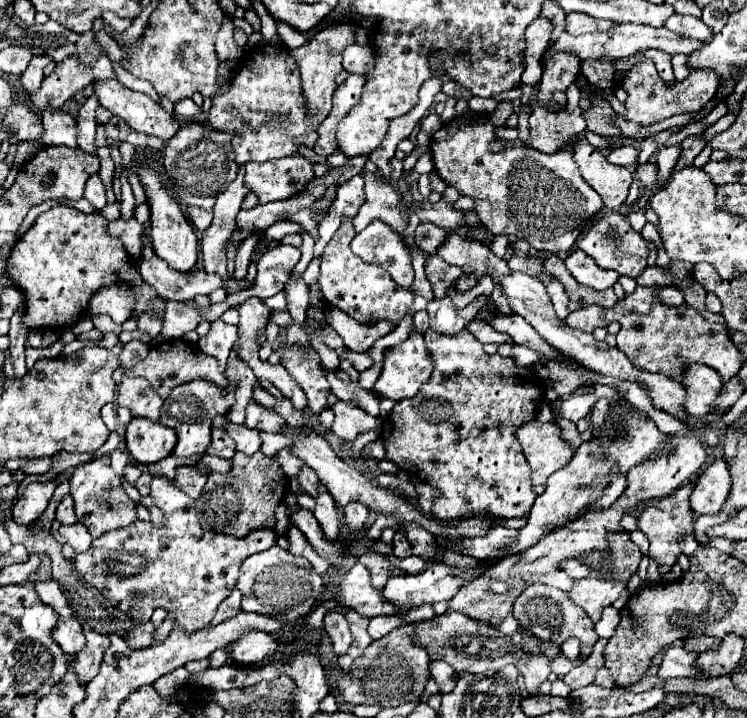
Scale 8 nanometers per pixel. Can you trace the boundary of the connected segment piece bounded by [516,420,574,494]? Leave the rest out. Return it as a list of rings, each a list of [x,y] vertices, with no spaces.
[[[530,420],[518,428],[516,436],[532,468],[532,488],[536,494],[542,494],[546,478],[564,468],[572,460],[574,450],[566,440],[562,440],[560,426],[554,422],[544,424]]]

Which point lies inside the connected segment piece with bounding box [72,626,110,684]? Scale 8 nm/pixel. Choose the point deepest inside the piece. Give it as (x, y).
(86, 664)

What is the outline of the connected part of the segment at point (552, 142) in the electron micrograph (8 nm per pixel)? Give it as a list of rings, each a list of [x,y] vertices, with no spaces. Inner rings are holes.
[[[572,84],[566,90],[568,104],[560,112],[550,112],[542,108],[534,108],[530,114],[530,140],[526,146],[532,146],[544,154],[554,154],[564,150],[574,136],[586,130],[586,122],[582,120],[582,110],[578,106],[578,86]]]

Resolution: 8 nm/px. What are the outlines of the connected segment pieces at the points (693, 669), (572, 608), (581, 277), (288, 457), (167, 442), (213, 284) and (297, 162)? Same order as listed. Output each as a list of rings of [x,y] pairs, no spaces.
[[[670,646],[664,650],[664,660],[660,664],[658,676],[672,678],[672,676],[698,676],[700,668],[696,666],[698,654],[690,652],[680,646]]]
[[[530,584],[514,602],[512,608],[514,618],[518,620],[520,628],[526,628],[526,632],[530,632],[536,638],[542,638],[546,642],[554,642],[554,644],[562,644],[566,638],[574,636],[580,640],[580,654],[582,656],[590,656],[594,642],[598,640],[596,632],[594,632],[594,622],[590,620],[590,616],[576,606],[570,596],[558,588],[546,586],[546,584]]]
[[[582,250],[568,252],[568,258],[564,260],[568,272],[576,278],[578,284],[590,286],[594,290],[606,290],[612,288],[618,280],[618,274],[614,270],[602,270],[596,266],[596,262],[584,254]]]
[[[280,450],[278,452],[278,460],[280,460],[280,464],[282,464],[282,470],[286,472],[286,476],[288,478],[294,478],[294,476],[298,476],[298,472],[302,470],[302,466],[304,466],[304,460],[300,460],[300,458],[296,458],[290,450]]]
[[[132,418],[126,426],[126,446],[136,462],[152,464],[166,458],[176,440],[176,432],[148,418]]]
[[[158,256],[150,260],[142,260],[140,264],[142,280],[156,288],[156,292],[164,300],[192,300],[196,294],[210,294],[216,288],[225,288],[228,294],[250,288],[254,280],[236,280],[230,278],[223,281],[218,274],[208,274],[204,270],[190,270],[178,272],[172,270],[164,260]]]
[[[304,156],[280,158],[264,164],[246,164],[244,184],[258,198],[258,204],[268,204],[270,200],[286,200],[292,192],[298,192],[306,180],[312,180],[312,162]]]

